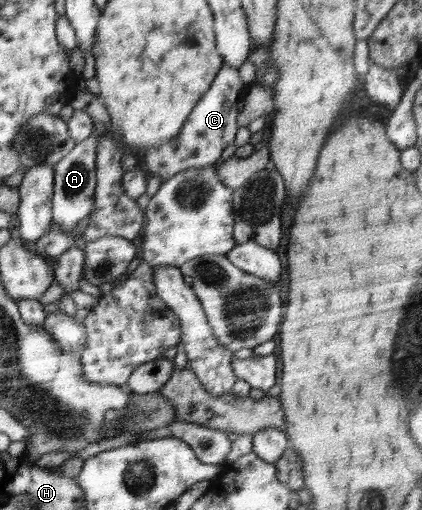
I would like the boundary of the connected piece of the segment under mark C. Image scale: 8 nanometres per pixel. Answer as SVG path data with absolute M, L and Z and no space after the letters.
M230 66L222 67L212 80L210 89L202 95L202 99L198 100L186 118L179 134L163 146L145 149L144 163L148 167L148 173L160 177L161 183L164 183L186 169L219 163L222 151L234 141L238 131L239 127L236 124L236 117L239 114L238 104L243 100L246 91L238 75L238 69Z

